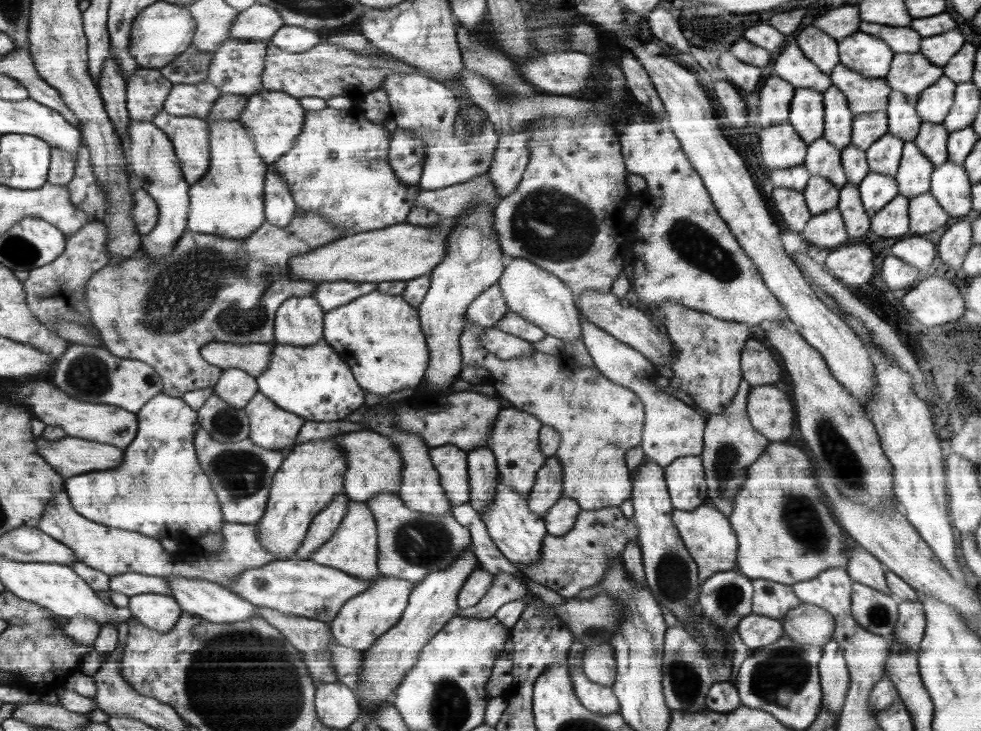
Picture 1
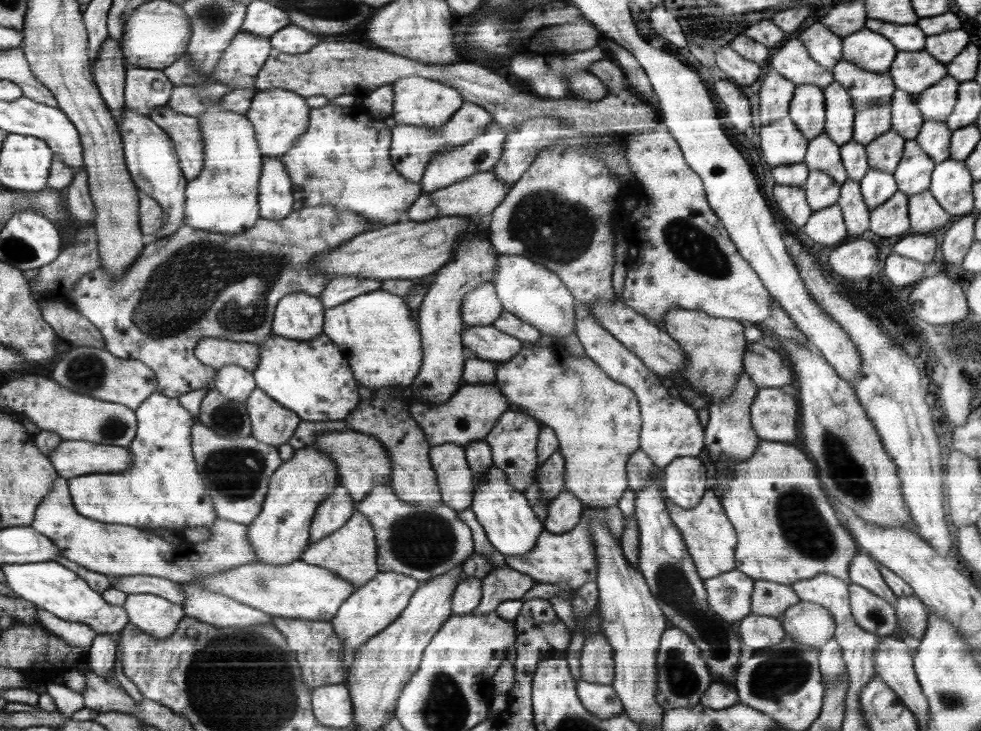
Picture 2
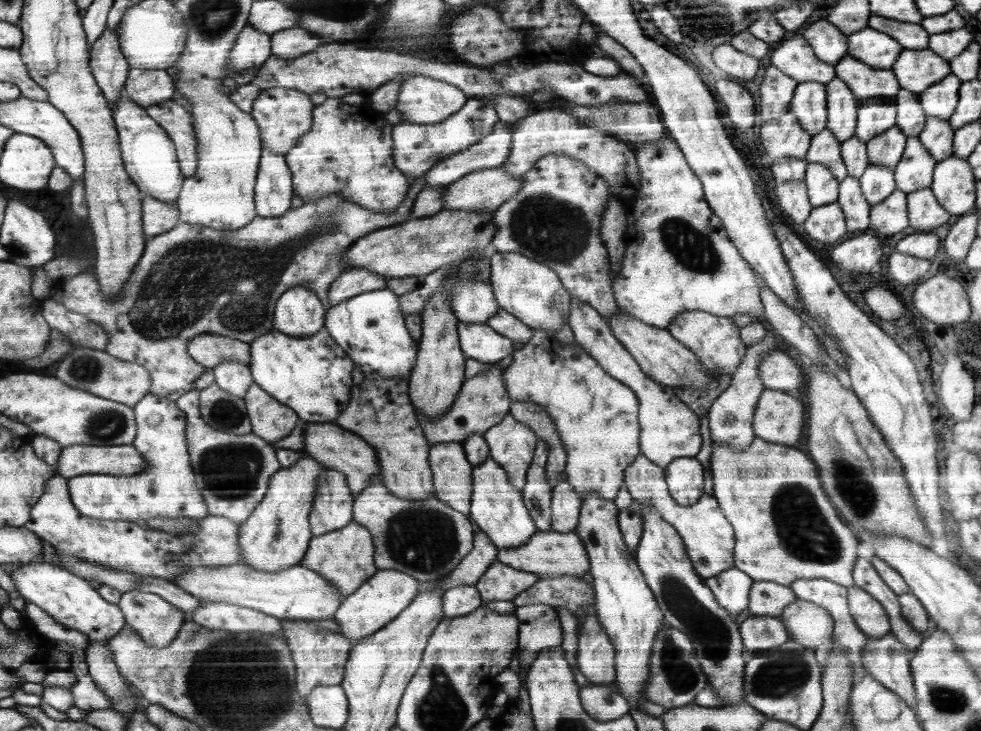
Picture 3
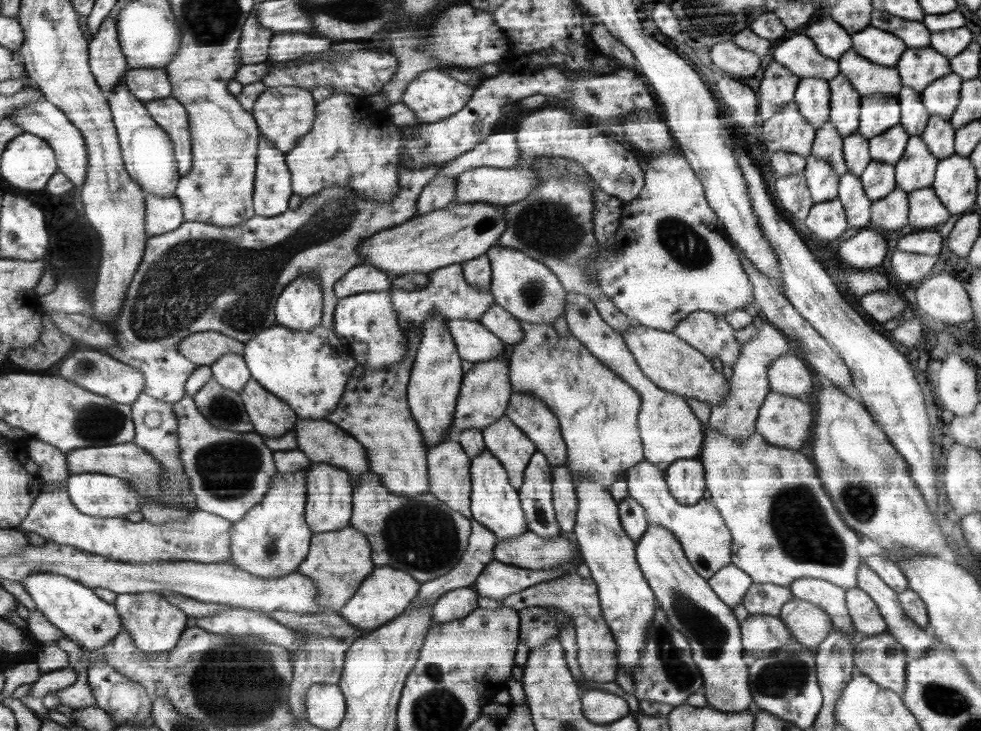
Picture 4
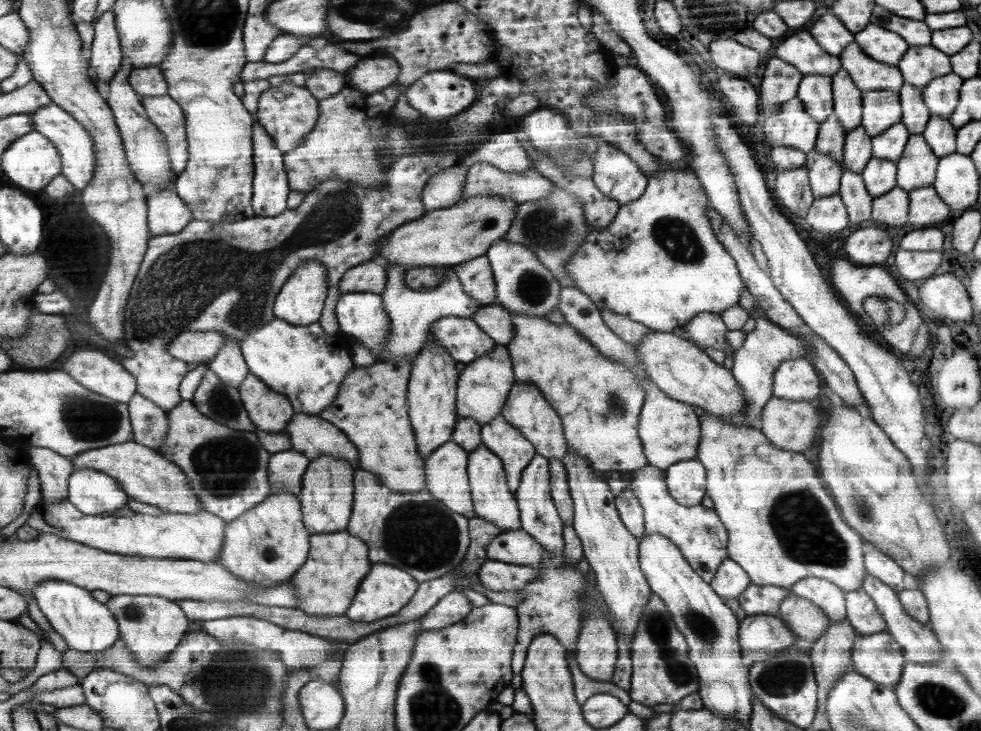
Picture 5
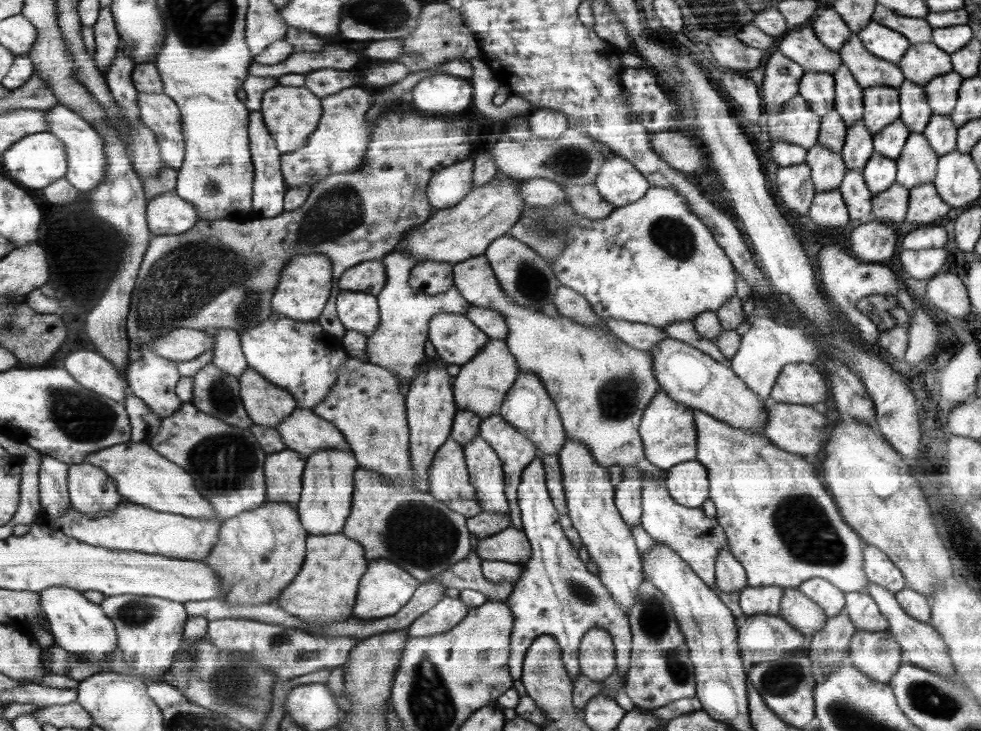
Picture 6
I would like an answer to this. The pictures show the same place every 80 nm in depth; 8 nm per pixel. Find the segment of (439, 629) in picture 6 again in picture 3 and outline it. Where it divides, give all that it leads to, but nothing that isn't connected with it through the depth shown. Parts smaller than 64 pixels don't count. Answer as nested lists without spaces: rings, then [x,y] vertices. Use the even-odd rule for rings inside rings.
[[[474,584],[470,586],[456,586],[450,588],[444,594],[445,618],[459,618],[474,613],[484,604],[482,595],[478,587]]]

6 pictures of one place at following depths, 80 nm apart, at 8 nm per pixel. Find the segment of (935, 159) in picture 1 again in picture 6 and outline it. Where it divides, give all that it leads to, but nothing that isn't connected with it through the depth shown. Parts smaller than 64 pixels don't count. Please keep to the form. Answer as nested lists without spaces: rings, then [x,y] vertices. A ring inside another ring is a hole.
[[[932,115],[921,132],[938,156],[957,150],[957,126],[949,115]]]

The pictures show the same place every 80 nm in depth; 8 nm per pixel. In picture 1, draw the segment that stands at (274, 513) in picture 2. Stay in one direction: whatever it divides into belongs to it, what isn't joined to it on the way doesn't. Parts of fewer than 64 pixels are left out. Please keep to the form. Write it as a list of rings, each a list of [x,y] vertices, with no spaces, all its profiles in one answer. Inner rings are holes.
[[[344,433],[304,444],[298,443],[285,456],[283,465],[275,474],[266,512],[257,526],[263,546],[280,560],[295,558],[311,522],[344,490],[346,474],[351,464],[348,463],[346,451],[339,446],[340,435]]]

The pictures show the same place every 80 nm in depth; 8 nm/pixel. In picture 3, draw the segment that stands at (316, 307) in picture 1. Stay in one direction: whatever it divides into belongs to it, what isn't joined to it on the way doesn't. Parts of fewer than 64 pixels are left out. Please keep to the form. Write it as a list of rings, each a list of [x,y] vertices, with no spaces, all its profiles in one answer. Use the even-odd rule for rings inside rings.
[[[296,285],[276,301],[274,329],[282,334],[311,337],[326,326],[326,312],[324,303],[315,291]]]

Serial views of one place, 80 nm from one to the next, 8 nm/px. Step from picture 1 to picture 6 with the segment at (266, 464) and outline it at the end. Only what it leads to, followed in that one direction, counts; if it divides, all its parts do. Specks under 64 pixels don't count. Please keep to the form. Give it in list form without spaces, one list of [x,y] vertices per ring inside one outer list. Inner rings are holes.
[[[189,402],[184,403],[172,417],[162,419],[159,432],[149,445],[192,476],[194,484],[213,504],[222,521],[254,510],[267,500],[268,454],[248,427],[222,422],[219,418],[204,414]]]

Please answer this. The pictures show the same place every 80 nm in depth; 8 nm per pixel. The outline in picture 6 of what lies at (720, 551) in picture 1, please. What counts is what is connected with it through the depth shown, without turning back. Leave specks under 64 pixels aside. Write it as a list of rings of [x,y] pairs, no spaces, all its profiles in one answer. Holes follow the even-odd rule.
[[[642,476],[642,528],[655,540],[667,544],[710,588],[717,588],[715,562],[727,536],[714,518],[706,516],[701,508],[678,504],[668,492],[666,484],[657,484]]]

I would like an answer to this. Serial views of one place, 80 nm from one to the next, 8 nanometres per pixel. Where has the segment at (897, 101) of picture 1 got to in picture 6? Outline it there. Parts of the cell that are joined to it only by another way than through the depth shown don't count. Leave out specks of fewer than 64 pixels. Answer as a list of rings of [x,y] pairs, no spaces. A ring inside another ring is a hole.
[[[905,80],[898,89],[901,108],[899,120],[911,133],[921,133],[933,115],[923,85]]]

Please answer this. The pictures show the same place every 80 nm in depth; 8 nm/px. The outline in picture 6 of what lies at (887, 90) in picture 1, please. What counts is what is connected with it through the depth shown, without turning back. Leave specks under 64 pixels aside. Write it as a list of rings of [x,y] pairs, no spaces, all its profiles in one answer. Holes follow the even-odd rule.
[[[853,34],[837,52],[856,82],[863,88],[889,86],[898,89],[905,76],[897,63],[874,56],[865,49],[860,37]]]

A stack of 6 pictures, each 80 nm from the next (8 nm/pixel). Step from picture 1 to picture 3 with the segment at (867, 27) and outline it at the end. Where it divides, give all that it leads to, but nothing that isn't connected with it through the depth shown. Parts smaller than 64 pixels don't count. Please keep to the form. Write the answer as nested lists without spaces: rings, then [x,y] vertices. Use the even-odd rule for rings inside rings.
[[[872,16],[868,26],[874,28],[874,30],[884,32],[884,34],[888,34],[888,36],[892,36],[892,38],[898,40],[904,48],[910,48],[910,50],[928,48],[928,32],[926,32],[922,26],[918,26],[918,24],[896,22],[896,20]]]

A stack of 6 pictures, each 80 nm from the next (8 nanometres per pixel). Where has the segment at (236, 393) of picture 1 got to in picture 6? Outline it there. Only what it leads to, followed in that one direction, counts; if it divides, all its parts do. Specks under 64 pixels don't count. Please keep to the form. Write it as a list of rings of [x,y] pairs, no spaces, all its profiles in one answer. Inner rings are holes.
[[[220,329],[216,336],[216,348],[211,363],[218,366],[224,374],[239,380],[249,367],[243,354],[242,339],[238,332]]]

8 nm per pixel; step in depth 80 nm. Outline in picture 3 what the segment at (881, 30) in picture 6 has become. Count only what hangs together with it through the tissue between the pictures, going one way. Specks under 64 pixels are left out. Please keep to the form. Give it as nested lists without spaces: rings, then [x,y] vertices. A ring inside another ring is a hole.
[[[864,28],[847,36],[847,54],[876,69],[890,69],[904,48],[878,30]]]

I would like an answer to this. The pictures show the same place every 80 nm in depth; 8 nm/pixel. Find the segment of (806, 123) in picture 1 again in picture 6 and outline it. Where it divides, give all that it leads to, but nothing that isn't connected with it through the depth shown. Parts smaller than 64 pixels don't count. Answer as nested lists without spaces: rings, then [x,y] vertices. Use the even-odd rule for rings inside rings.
[[[806,71],[799,85],[802,95],[812,110],[822,118],[835,108],[835,78],[831,73]]]

